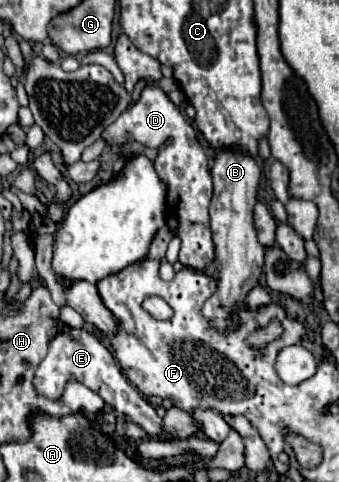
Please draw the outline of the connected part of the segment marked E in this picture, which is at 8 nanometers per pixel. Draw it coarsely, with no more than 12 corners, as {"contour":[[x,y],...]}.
{"contour":[[72,328],[36,370],[38,396],[60,400],[70,380],[98,392],[148,434],[154,406],[124,378],[110,350]]}

